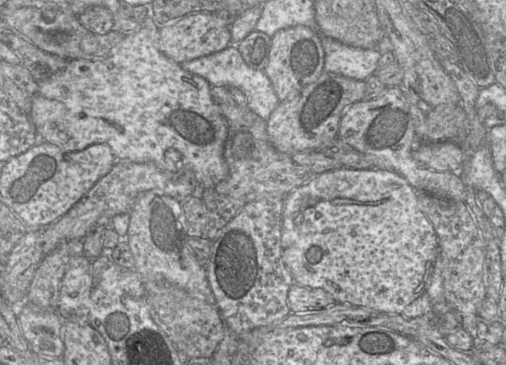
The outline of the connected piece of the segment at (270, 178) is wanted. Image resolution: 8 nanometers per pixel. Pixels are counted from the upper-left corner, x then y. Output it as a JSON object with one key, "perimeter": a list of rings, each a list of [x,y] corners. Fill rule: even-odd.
{"perimeter":[[[212,86],[210,89],[212,100],[217,105],[221,115],[225,118],[228,126],[227,138],[224,143],[223,157],[228,165],[227,176],[214,186],[200,189],[198,194],[204,202],[208,223],[204,237],[211,241],[218,238],[221,229],[249,202],[265,196],[287,195],[297,187],[308,182],[315,176],[340,167],[339,163],[325,155],[321,150],[302,151],[295,154],[286,154],[277,151],[271,144],[266,121],[251,111],[247,106],[240,106],[234,100],[226,86]]]}

